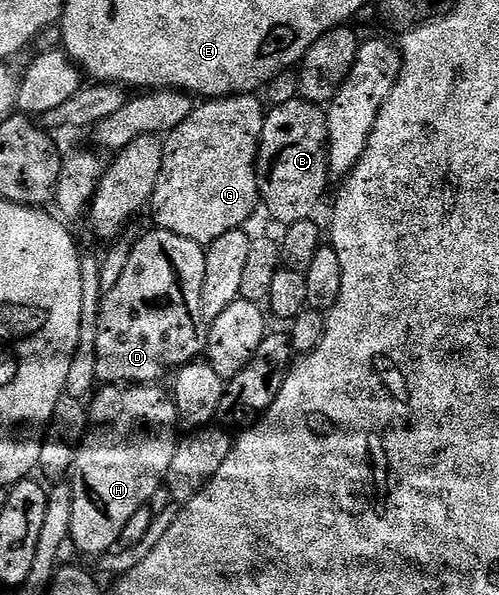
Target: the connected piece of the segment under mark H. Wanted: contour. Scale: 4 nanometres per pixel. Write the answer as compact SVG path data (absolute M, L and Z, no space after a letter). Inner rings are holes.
M135 384L130 388L103 388L94 395L93 401L89 406L89 418L93 425L88 429L87 434L83 438L82 444L79 446L79 451L75 457L75 464L73 473L69 478L69 485L71 488L71 495L73 496L73 524L71 525L71 541L72 547L76 546L83 554L96 554L102 556L104 554L112 553L119 546L121 540L121 532L125 528L125 524L138 510L144 509L149 502L153 500L153 496L158 490L164 489L167 473L169 472L169 464L173 464L173 452L177 445L177 427L179 424L179 417L177 416L177 408L174 401L163 390L158 390L160 387L155 384Z

